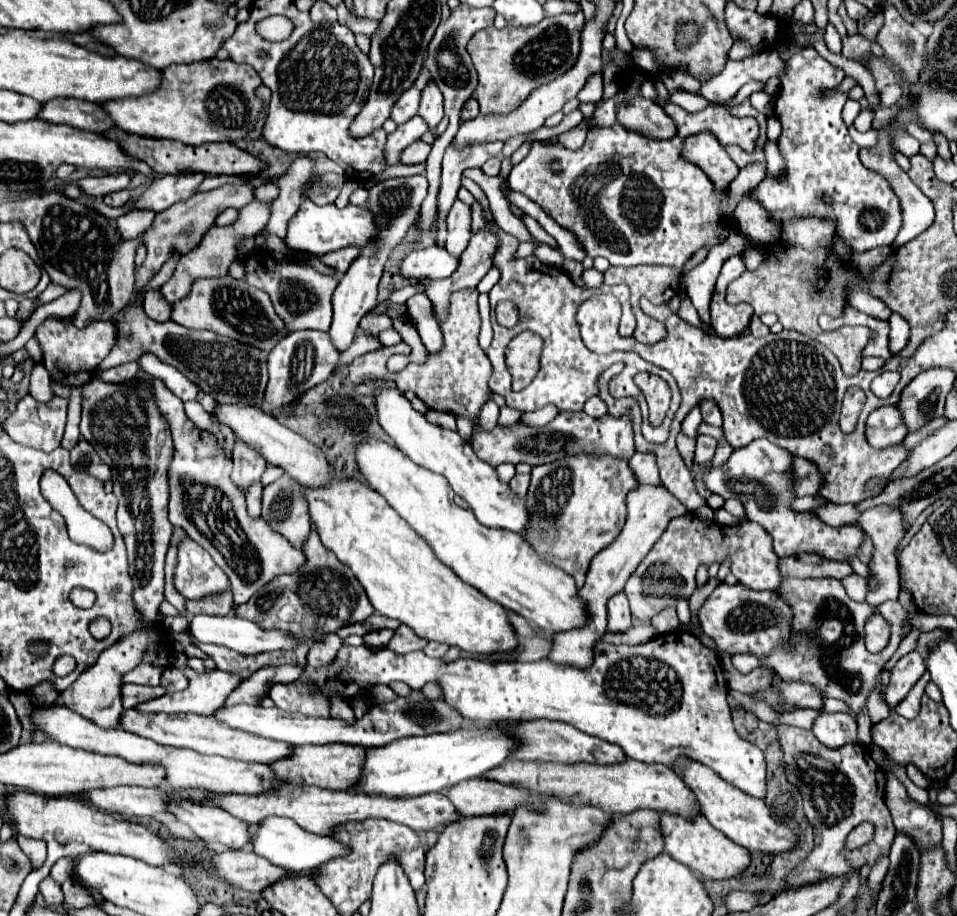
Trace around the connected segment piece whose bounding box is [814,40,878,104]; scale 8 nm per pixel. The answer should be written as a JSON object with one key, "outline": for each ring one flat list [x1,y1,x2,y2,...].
{"outline":[[816,40,816,42,814,42,814,48,816,48,832,66,838,66,840,70,846,72,846,76,854,78,854,80,864,88,864,94,866,94,866,98,868,98,870,104,876,104,876,102,878,102,878,92,874,90,874,82,870,80,870,74,866,74,866,68,864,68,860,62,850,62,850,60,842,58,840,54,832,54,832,52,826,48,824,40]]}

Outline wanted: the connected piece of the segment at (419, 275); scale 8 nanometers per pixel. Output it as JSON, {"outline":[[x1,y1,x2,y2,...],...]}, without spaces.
{"outline":[[430,246,430,248,416,248,412,250,400,264,400,274,402,278,410,282,420,282,422,278,426,280,436,280,436,278,446,278,458,268,458,260,450,258,450,254,444,248]]}

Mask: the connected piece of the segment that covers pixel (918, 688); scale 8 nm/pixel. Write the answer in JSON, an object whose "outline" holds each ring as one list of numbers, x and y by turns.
{"outline":[[924,672,924,676,912,686,912,690,908,692,908,696,902,702,898,702,892,710,898,712,898,714,902,714,904,718,914,718,918,714,918,710,920,710,920,698,922,698,924,688,926,688,928,682,930,682,930,674]]}

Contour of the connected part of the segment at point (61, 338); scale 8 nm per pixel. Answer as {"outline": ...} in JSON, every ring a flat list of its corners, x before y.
{"outline":[[50,316,36,328,34,338,40,344,40,350,44,356,42,362,50,378,54,382,60,382,62,386,76,388,92,380,96,372,94,366,98,366,104,360,104,356,110,352,110,346,114,346,114,322,96,320,96,322,90,322,86,328,78,330,74,324,68,324,58,316]]}

